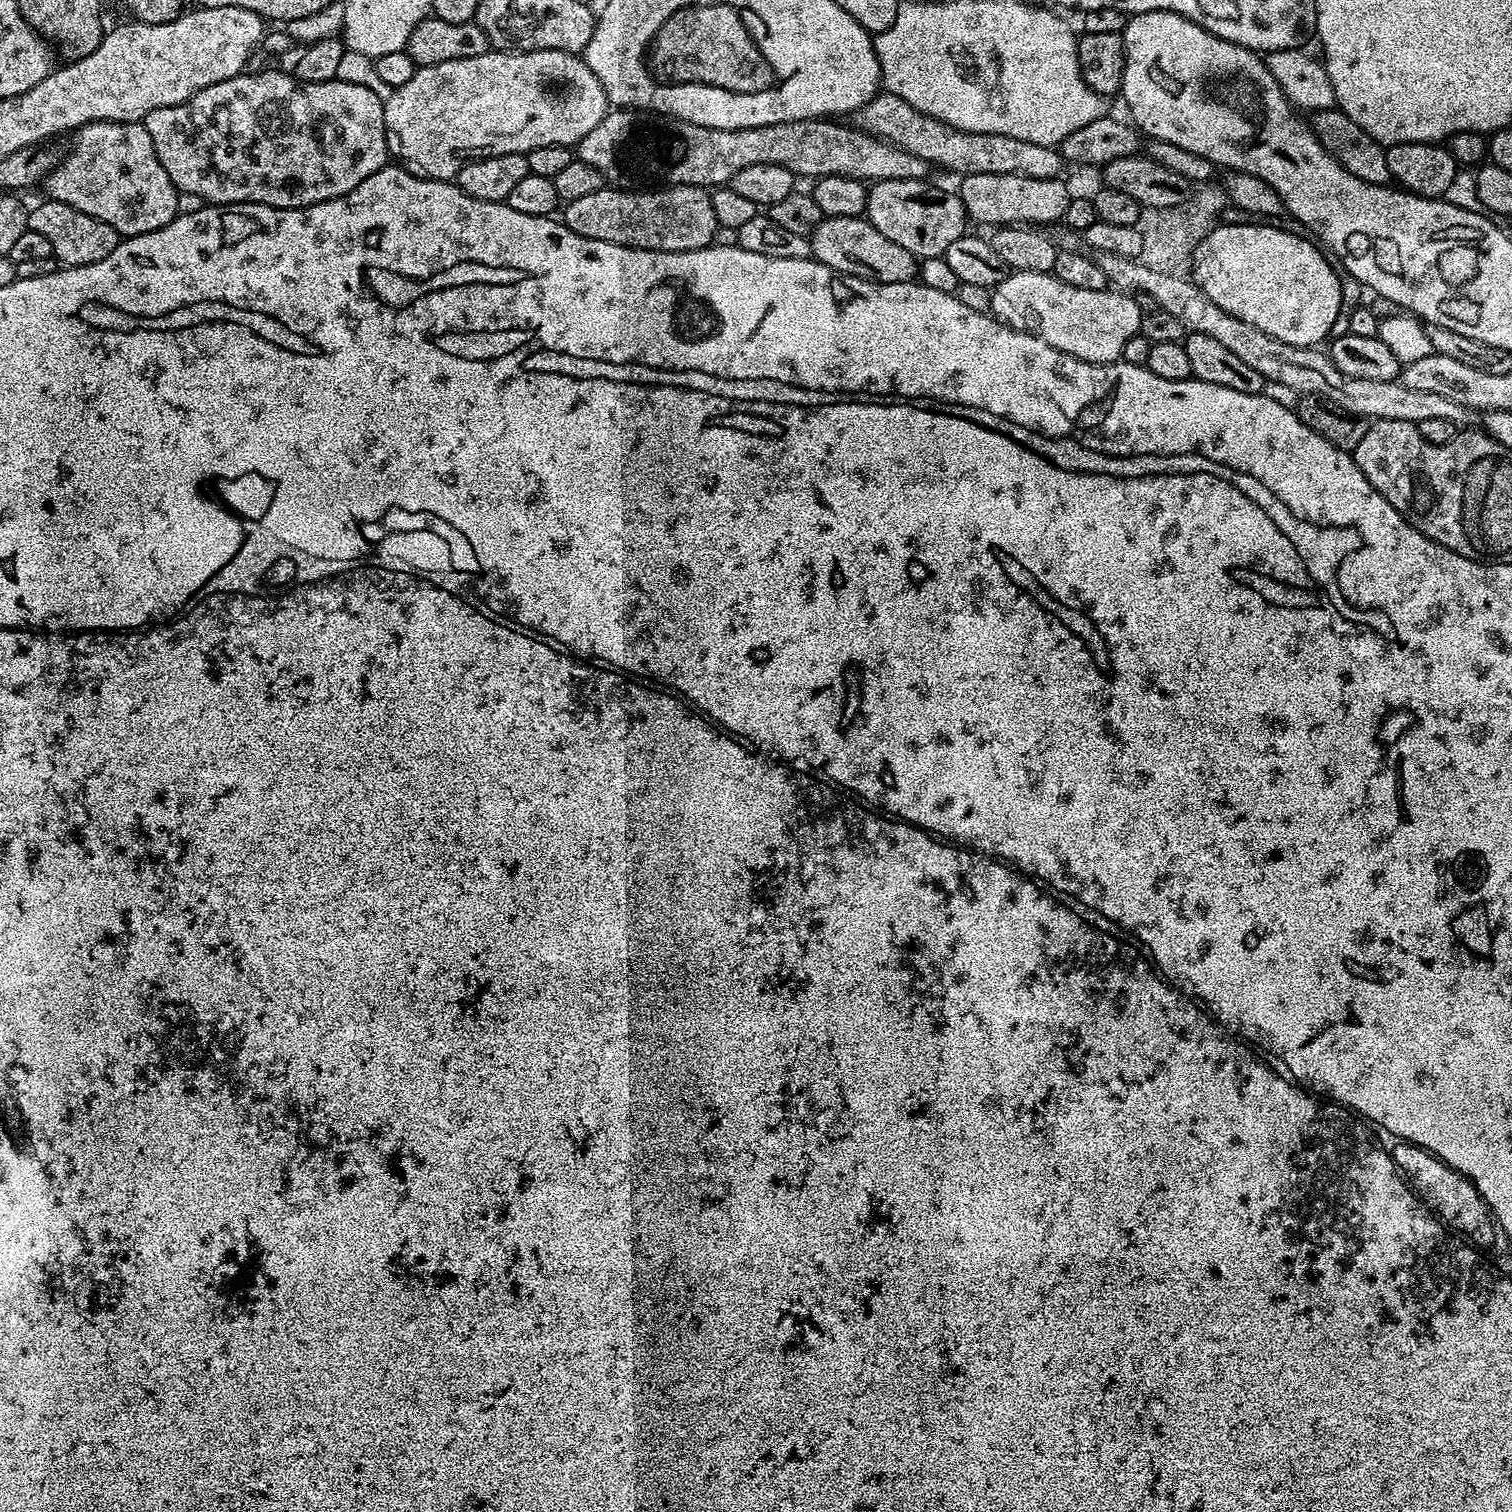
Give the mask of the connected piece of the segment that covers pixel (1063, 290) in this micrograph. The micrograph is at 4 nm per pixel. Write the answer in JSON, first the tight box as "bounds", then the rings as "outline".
{"bounds":[991,271,1142,364],"outline":[[[1013,271],[1001,284],[992,289],[991,315],[1014,330],[1040,336],[1042,342],[1079,360],[1091,364],[1114,364],[1123,357],[1126,342],[1130,342],[1130,338],[1137,336],[1140,331],[1142,311],[1140,312],[1139,306],[1132,300],[1135,299],[1131,295],[1119,290],[1078,290],[1078,286],[1062,282],[1051,272]]]}

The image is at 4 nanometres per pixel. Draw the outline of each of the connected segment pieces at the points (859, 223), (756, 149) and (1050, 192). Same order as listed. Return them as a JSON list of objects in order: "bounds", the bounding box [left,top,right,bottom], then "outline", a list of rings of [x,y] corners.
[{"bounds":[810,217,918,284],"outline":[[[827,217],[813,230],[810,239],[812,256],[841,276],[863,274],[878,284],[910,284],[917,279],[918,258],[910,254],[910,250],[898,246],[898,242],[890,242],[886,234],[878,234],[867,218]]]},{"bounds":[578,110,930,190],"outline":[[[609,110],[602,118],[602,122],[598,122],[598,126],[594,126],[594,130],[590,130],[590,134],[586,134],[586,138],[580,140],[578,145],[578,159],[586,162],[590,166],[594,166],[594,170],[601,172],[605,178],[616,186],[671,186],[673,184],[689,184],[690,186],[698,186],[699,188],[712,190],[717,186],[727,185],[734,178],[734,174],[738,174],[738,170],[746,170],[746,166],[760,166],[762,164],[786,166],[786,170],[790,170],[793,176],[797,178],[803,178],[803,176],[812,176],[811,178],[819,178],[821,176],[849,176],[855,180],[875,182],[878,180],[922,180],[929,175],[927,172],[930,170],[930,164],[927,160],[923,160],[914,154],[910,154],[906,150],[902,150],[899,144],[889,144],[887,140],[879,140],[877,136],[868,135],[867,132],[861,130],[859,127],[853,126],[853,128],[847,128],[846,125],[840,123],[844,122],[837,122],[832,118],[821,118],[819,120],[795,120],[794,122],[782,122],[781,124],[771,124],[770,126],[754,126],[753,128],[726,130],[725,128],[698,126],[685,120],[677,120],[675,116],[662,116],[647,110]]]},{"bounds":[958,174,1073,226],"outline":[[[974,174],[961,179],[958,195],[969,217],[980,224],[1003,226],[1006,224],[1027,224],[1048,226],[1063,221],[1070,206],[1073,193],[1060,178],[1032,178],[1018,174]]]}]

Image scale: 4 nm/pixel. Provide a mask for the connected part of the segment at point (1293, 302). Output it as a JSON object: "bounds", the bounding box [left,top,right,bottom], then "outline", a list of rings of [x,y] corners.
{"bounds":[1190,223,1342,348],"outline":[[[1221,223],[1201,238],[1192,255],[1190,276],[1204,291],[1206,298],[1210,298],[1214,306],[1222,306],[1226,314],[1234,314],[1234,318],[1242,318],[1242,322],[1258,326],[1262,334],[1270,334],[1270,338],[1278,338],[1278,342],[1311,348],[1319,345],[1319,340],[1329,339],[1331,327],[1339,315],[1342,290],[1338,271],[1332,268],[1331,263],[1333,261],[1311,239],[1303,236],[1295,236],[1270,225]]]}

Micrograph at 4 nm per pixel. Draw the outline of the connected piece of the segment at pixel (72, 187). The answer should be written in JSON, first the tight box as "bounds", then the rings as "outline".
{"bounds":[42,120,178,238],"outline":[[[103,120],[75,129],[74,136],[76,149],[42,182],[47,199],[66,202],[66,206],[114,226],[124,238],[158,230],[178,215],[178,190],[170,182],[170,174],[162,170],[143,123]]]}

